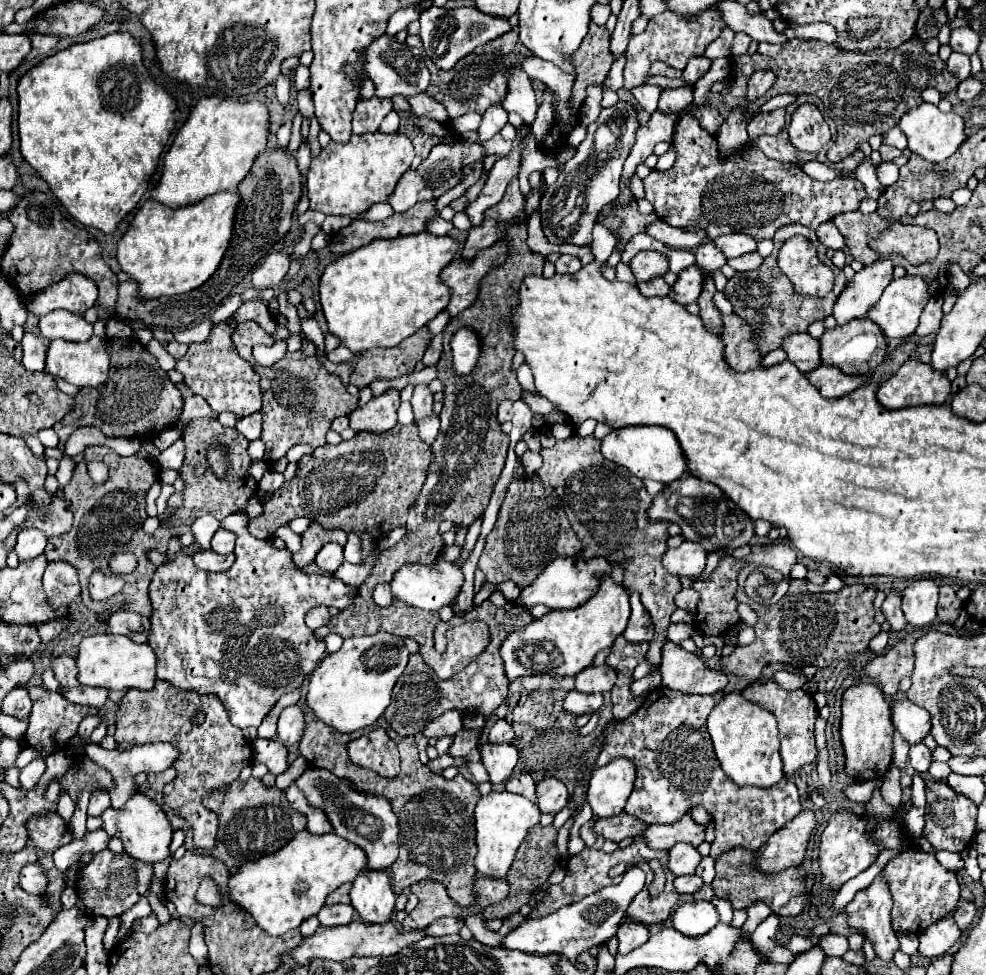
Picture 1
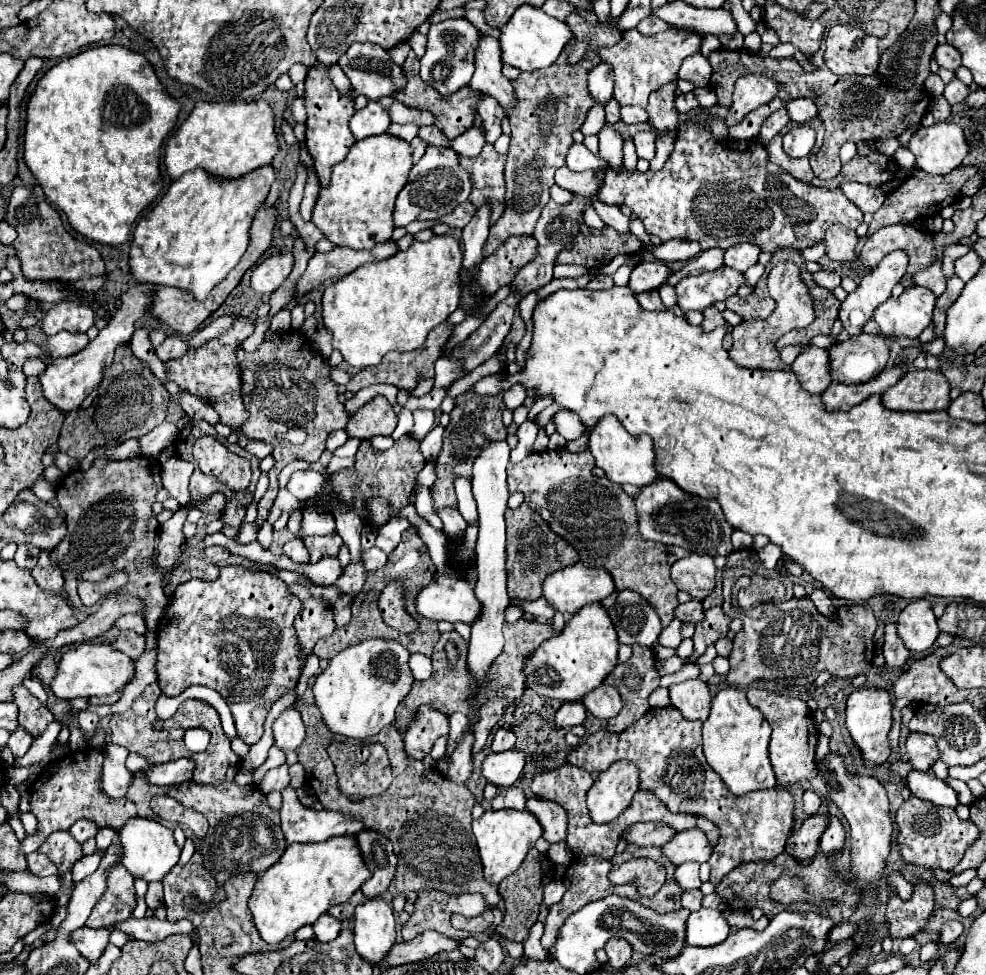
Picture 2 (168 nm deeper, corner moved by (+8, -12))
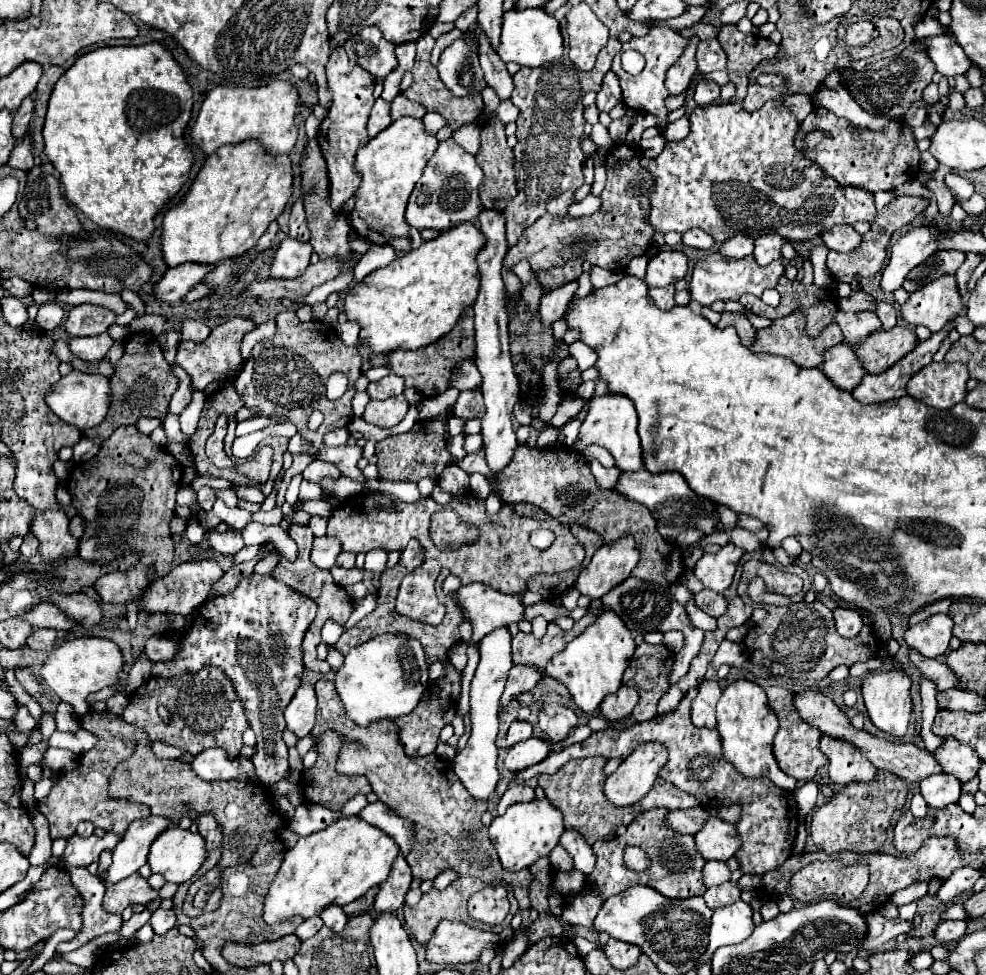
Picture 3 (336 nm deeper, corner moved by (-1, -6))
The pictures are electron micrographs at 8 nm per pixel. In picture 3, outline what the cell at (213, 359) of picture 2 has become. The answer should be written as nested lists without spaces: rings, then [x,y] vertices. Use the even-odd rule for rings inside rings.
[[[235,317],[235,319],[229,319],[227,323],[215,327],[211,331],[211,335],[201,341],[201,343],[193,343],[193,341],[181,341],[179,343],[179,349],[177,349],[177,363],[189,373],[191,377],[191,385],[195,391],[203,391],[207,387],[207,383],[211,383],[213,379],[231,379],[233,375],[229,373],[235,373],[241,369],[241,339],[245,337],[245,333],[251,332],[255,325],[249,321],[249,319],[243,319],[243,317]]]

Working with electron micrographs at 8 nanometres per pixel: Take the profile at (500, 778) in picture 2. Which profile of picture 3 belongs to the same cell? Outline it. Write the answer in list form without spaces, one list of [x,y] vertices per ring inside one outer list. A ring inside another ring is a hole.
[[[529,737],[509,749],[509,755],[505,759],[505,767],[511,771],[523,771],[539,761],[543,761],[549,755],[551,747],[545,739]]]

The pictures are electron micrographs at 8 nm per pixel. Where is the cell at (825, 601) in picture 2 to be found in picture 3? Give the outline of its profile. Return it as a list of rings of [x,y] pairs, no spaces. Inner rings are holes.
[[[835,609],[833,611],[835,615],[835,623],[837,623],[837,631],[841,637],[855,637],[861,627],[863,627],[863,621],[861,621],[861,615],[853,609]]]

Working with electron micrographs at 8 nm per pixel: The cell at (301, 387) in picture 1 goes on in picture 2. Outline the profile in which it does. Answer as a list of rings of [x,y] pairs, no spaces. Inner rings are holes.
[[[298,331],[276,333],[272,341],[264,341],[252,353],[238,347],[236,355],[242,369],[242,399],[250,413],[250,419],[244,423],[242,431],[252,441],[264,441],[272,445],[274,457],[274,467],[268,471],[270,485],[264,497],[258,501],[258,517],[254,521],[260,527],[276,499],[278,473],[282,467],[296,459],[304,459],[308,463],[318,461],[324,451],[326,437],[336,429],[346,429],[350,415],[344,403],[338,401],[336,383],[332,383],[328,377],[330,365],[312,349],[312,345],[308,345],[308,339]],[[290,429],[304,429],[308,433],[306,441],[302,445],[292,445],[290,441],[278,437],[278,433],[286,433]]]

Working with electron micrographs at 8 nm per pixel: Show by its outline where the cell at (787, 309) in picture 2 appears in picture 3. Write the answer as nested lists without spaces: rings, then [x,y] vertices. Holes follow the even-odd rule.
[[[797,311],[797,313],[791,313],[787,317],[781,317],[777,321],[773,321],[773,325],[769,329],[759,331],[757,345],[753,345],[751,351],[753,353],[769,353],[769,355],[787,357],[795,365],[809,369],[809,367],[823,365],[823,353],[827,349],[831,349],[833,345],[839,345],[839,343],[843,343],[843,333],[841,333],[839,325],[827,325],[817,337],[809,337],[805,333],[805,315],[801,311]]]

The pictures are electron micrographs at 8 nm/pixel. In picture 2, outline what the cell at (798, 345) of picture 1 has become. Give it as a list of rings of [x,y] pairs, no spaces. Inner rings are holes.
[[[808,345],[794,359],[790,369],[796,373],[802,389],[810,393],[822,393],[824,387],[832,381],[828,375],[828,353],[826,349]]]

